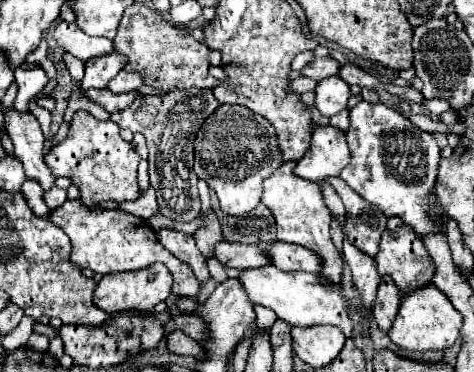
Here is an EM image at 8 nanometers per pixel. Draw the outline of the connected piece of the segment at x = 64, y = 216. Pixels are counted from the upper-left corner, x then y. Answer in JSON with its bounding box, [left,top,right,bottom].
[50,200,200,298]

